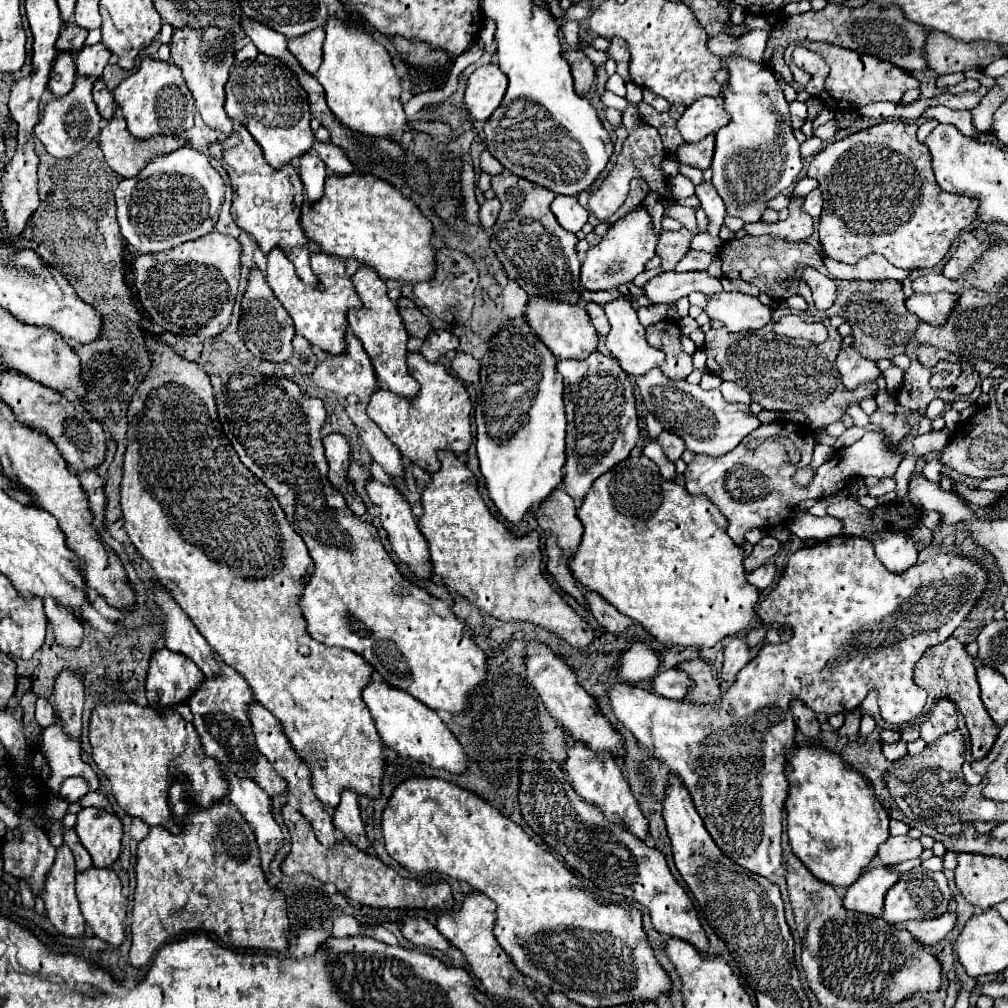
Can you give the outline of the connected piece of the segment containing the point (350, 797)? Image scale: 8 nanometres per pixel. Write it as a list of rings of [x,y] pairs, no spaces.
[[[351,789],[341,791],[341,803],[333,811],[333,819],[361,819],[355,791]]]

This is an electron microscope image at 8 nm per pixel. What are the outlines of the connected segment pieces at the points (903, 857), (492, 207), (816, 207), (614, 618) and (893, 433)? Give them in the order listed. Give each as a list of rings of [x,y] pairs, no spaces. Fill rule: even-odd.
[[[901,835],[901,837],[889,837],[885,843],[881,843],[877,857],[883,861],[883,865],[893,865],[893,863],[917,859],[921,851],[923,847],[917,839]]]
[[[497,197],[491,199],[491,201],[485,201],[485,203],[481,205],[481,209],[479,209],[481,225],[483,225],[485,229],[493,227],[495,221],[497,221],[497,217],[499,217],[499,211],[501,211],[501,201],[499,201]]]
[[[813,189],[813,191],[805,197],[805,201],[803,201],[801,209],[803,209],[805,213],[809,213],[813,219],[817,219],[817,217],[821,215],[821,205],[823,205],[821,191],[819,191],[819,189]]]
[[[578,582],[577,586],[581,589],[583,595],[585,595],[587,604],[591,607],[593,617],[605,627],[605,631],[613,633],[615,637],[621,637],[627,631],[627,627],[633,625],[633,621],[629,617],[621,615],[613,605],[609,605],[598,593],[586,590]]]
[[[875,411],[869,417],[869,421],[875,425],[881,425],[881,433],[891,445],[899,445],[899,441],[909,433],[909,423],[903,415],[883,415]]]

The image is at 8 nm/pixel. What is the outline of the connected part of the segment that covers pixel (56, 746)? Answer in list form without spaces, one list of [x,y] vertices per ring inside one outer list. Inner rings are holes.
[[[55,717],[53,725],[49,725],[43,731],[43,743],[41,743],[41,755],[45,757],[49,765],[49,777],[47,785],[57,791],[61,783],[67,777],[81,775],[89,781],[91,791],[97,791],[99,779],[95,771],[81,761],[81,741],[67,735],[63,729],[63,723]]]

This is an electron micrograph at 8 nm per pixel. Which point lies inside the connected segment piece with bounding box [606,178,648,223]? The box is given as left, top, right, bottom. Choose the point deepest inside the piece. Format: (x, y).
(637, 194)

